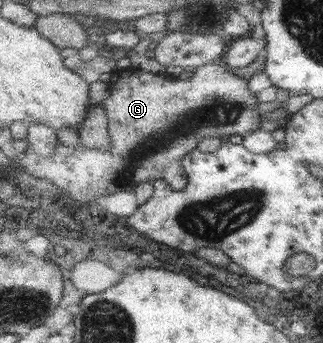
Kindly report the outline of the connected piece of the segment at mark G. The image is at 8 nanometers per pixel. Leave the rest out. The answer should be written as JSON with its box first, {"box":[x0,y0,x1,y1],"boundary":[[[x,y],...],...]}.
{"box":[20,63,260,202],"boundary":[[[208,63],[199,66],[193,77],[164,78],[164,74],[152,73],[152,70],[138,68],[122,69],[114,78],[110,89],[111,95],[101,102],[107,115],[109,147],[107,149],[91,149],[80,142],[73,148],[64,142],[57,142],[53,155],[39,155],[28,150],[20,162],[27,167],[36,178],[45,178],[52,182],[62,194],[72,194],[72,198],[80,202],[92,202],[95,198],[110,196],[135,189],[140,183],[155,179],[165,180],[172,190],[184,190],[188,177],[183,167],[184,157],[207,138],[227,138],[238,134],[243,138],[260,128],[258,111],[254,106],[260,104],[249,89],[249,81],[228,72],[227,66]]]}

